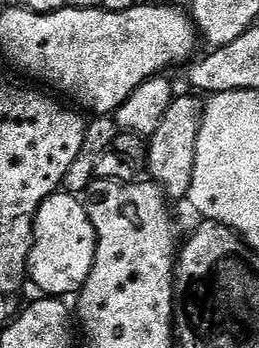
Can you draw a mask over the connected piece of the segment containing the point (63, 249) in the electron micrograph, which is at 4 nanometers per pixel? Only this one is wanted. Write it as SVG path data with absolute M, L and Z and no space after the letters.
M63 189L56 191L39 206L35 214L33 245L27 258L27 274L30 286L32 283L39 290L37 292L44 296L78 296L91 276L93 261L95 260L96 241L97 233L93 229L93 221L89 221L86 202L78 194L67 194Z

